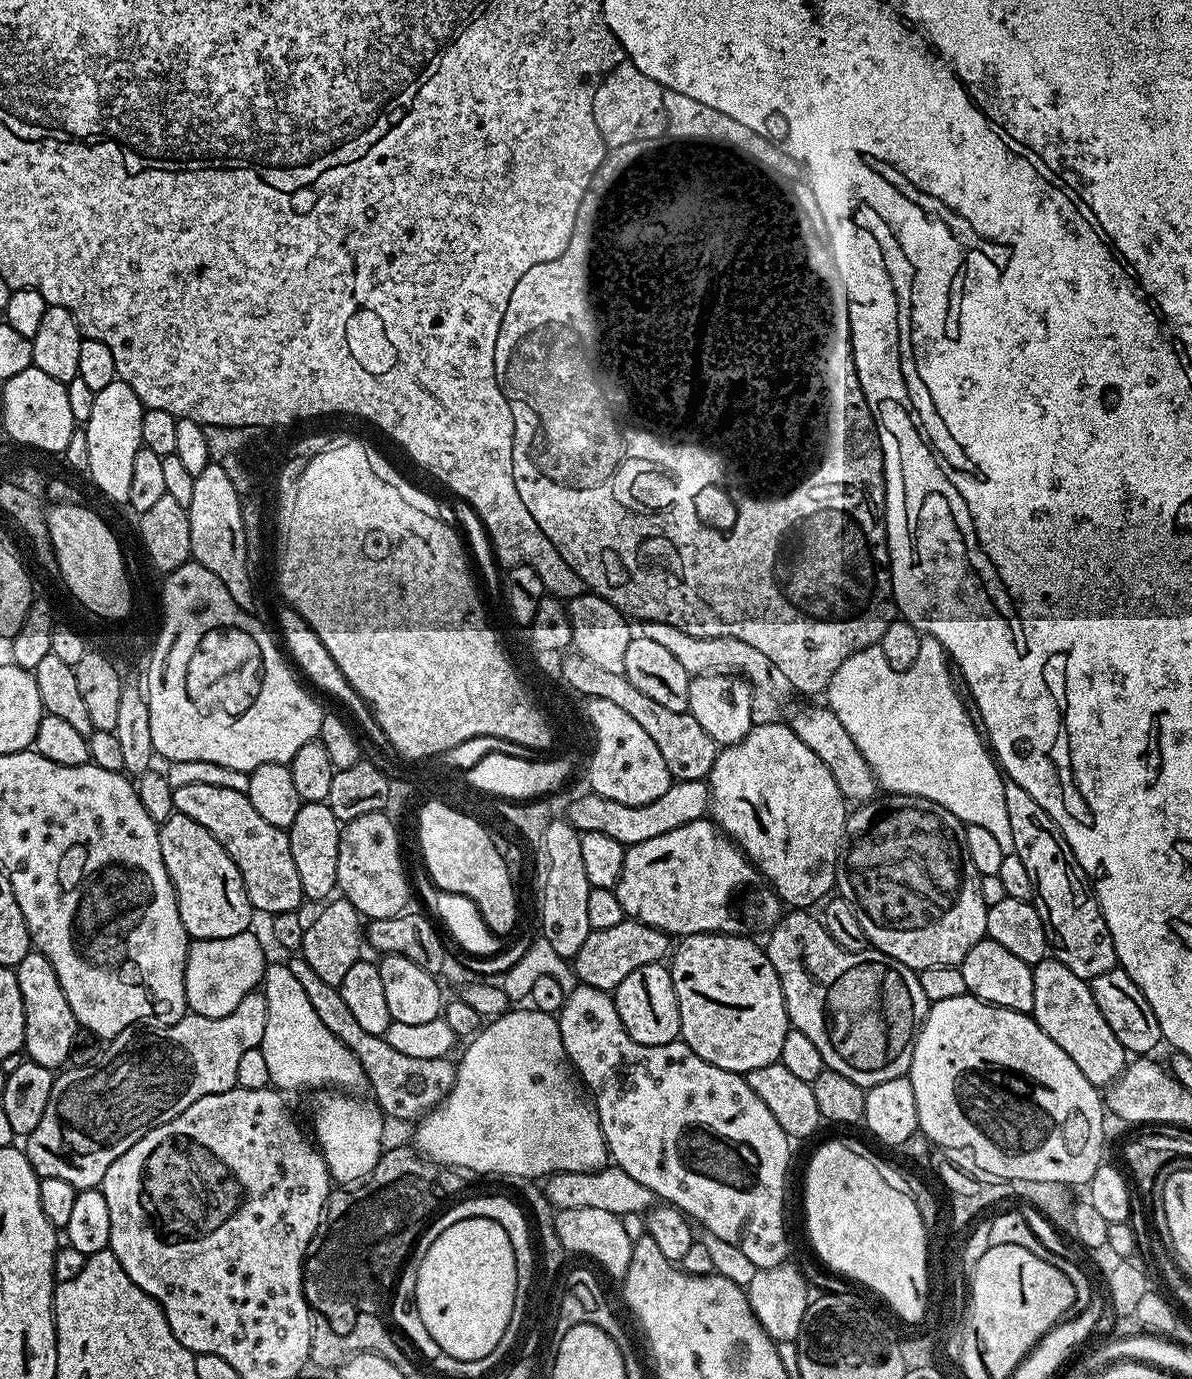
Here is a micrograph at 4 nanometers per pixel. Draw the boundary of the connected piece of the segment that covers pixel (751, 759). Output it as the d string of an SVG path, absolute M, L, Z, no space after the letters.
M787 723L755 725L746 738L721 747L706 779L710 816L716 827L743 850L789 909L811 909L811 904L819 905L835 889L850 808L842 790L838 790L838 782L834 782L834 774L826 770L826 762L822 762Z

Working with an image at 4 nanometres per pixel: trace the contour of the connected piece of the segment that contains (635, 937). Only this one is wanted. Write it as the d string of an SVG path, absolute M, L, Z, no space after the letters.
M626 918L618 922L618 926L610 926L610 930L592 930L586 942L582 942L582 950L578 950L578 954L574 957L577 981L611 993L620 985L622 978L626 978L626 974L634 974L634 970L642 966L663 961L670 952L668 943L670 943L668 933L646 926L640 920Z

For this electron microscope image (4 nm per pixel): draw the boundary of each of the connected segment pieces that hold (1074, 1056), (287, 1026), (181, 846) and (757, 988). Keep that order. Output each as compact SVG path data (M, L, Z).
M1046 958L1035 964L1032 970L1034 978L1034 1006L1030 1013L1036 1025L1086 1074L1091 1084L1108 1086L1119 1080L1126 1067L1126 1053L1122 1042L1114 1038L1114 1030L1106 1026L1106 1018L1102 1018L1102 1010L1098 1010L1098 1002L1094 1002L1089 981L1078 978L1074 970L1066 970L1066 966L1055 958Z
M269 963L265 967L262 991L266 998L268 1013L266 1014L266 1034L262 1034L262 1042L259 1047L266 1058L266 1067L270 1070L272 1084L277 1089L312 1088L311 1090L320 1090L325 1086L335 1086L340 1090L360 1090L356 1088L365 1087L364 1072L358 1058L318 1018L317 1011L311 1006L305 991L302 990L301 983L294 978L287 963Z
M173 811L172 816L160 824L160 845L162 846L162 862L172 879L178 902L178 914L182 918L182 926L186 926L192 940L217 940L218 938L234 938L234 934L249 931L248 924L254 917L254 909L246 894L246 886L242 882L242 874L238 866L226 854L226 850L213 838L210 830L198 826L194 818L186 818L186 814Z
M699 932L683 937L670 956L680 1011L679 1039L706 1062L741 1074L777 1063L790 1027L778 974L767 951L754 941L723 932Z

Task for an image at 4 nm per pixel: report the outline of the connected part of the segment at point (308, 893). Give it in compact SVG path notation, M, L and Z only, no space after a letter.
M304 802L301 803L294 822L286 831L290 842L290 854L294 854L294 866L298 866L298 878L302 878L305 901L327 901L338 888L336 879L342 822L334 814L334 810L330 810L327 802L319 804Z

